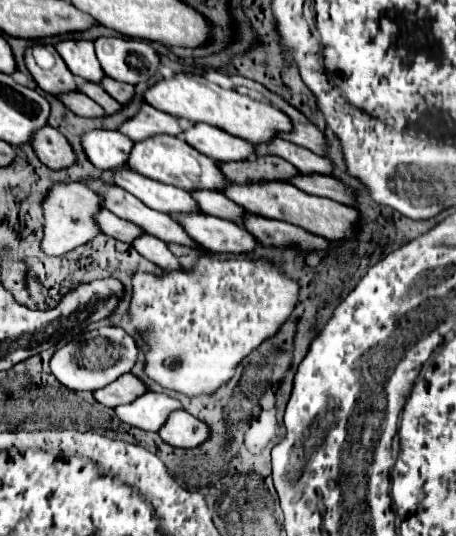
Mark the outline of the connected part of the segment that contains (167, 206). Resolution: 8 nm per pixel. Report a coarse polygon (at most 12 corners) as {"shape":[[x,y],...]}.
{"shape":[[128,168],[116,184],[164,214],[200,212],[182,188]]}

